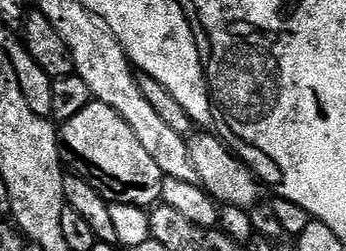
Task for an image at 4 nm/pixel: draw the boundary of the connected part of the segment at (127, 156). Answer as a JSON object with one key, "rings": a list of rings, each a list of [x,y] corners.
{"rings":[[[91,100],[72,120],[61,123],[58,130],[58,151],[63,163],[80,175],[104,200],[111,204],[132,204],[150,208],[161,199],[164,175],[156,160],[136,140],[136,132],[128,128],[124,116],[108,104]]]}

